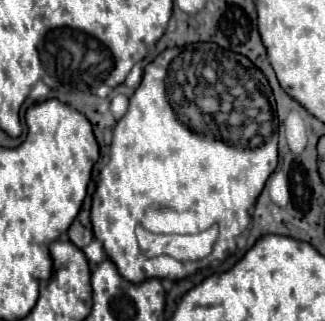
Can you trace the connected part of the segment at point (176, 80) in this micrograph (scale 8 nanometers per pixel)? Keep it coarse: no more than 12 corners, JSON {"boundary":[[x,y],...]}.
{"boundary":[[217,44],[145,66],[91,222],[131,284],[157,234],[223,262],[277,168],[267,78]]}

